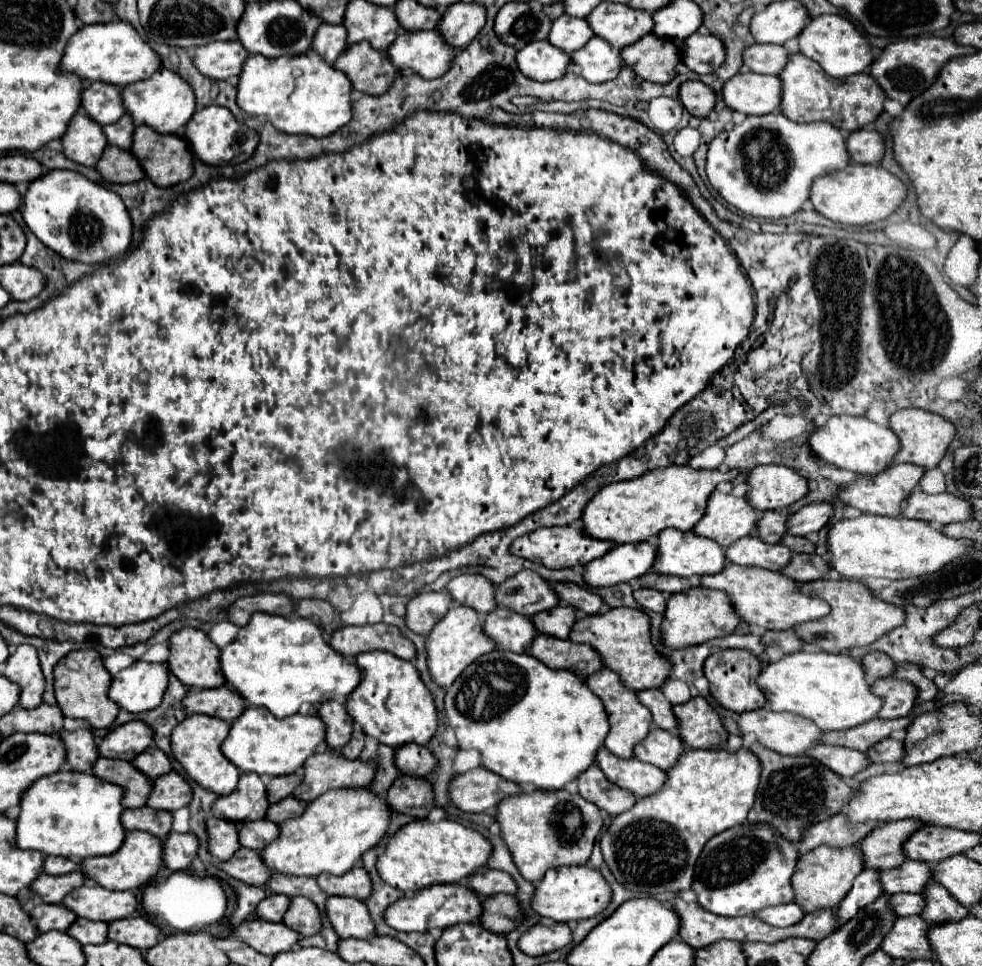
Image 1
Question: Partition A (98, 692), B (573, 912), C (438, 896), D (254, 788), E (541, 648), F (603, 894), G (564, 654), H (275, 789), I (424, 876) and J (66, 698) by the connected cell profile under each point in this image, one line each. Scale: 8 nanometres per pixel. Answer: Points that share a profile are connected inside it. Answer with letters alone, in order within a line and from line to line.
A J
B F
C
D
E G
H
I

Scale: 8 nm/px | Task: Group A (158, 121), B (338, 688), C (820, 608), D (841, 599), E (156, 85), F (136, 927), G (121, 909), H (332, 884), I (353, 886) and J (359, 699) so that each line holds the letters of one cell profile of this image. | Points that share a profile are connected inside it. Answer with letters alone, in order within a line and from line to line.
A E
B
C
D
F
G
H I
J

